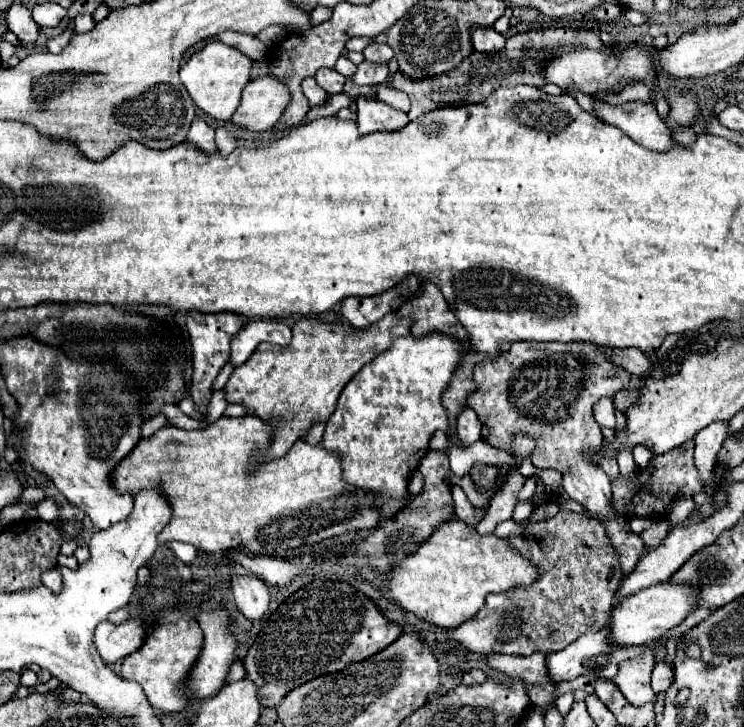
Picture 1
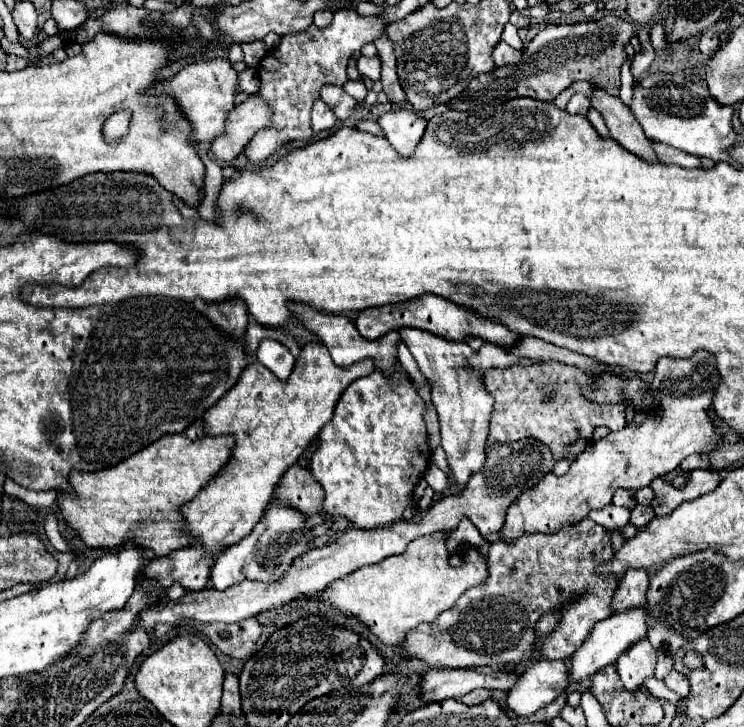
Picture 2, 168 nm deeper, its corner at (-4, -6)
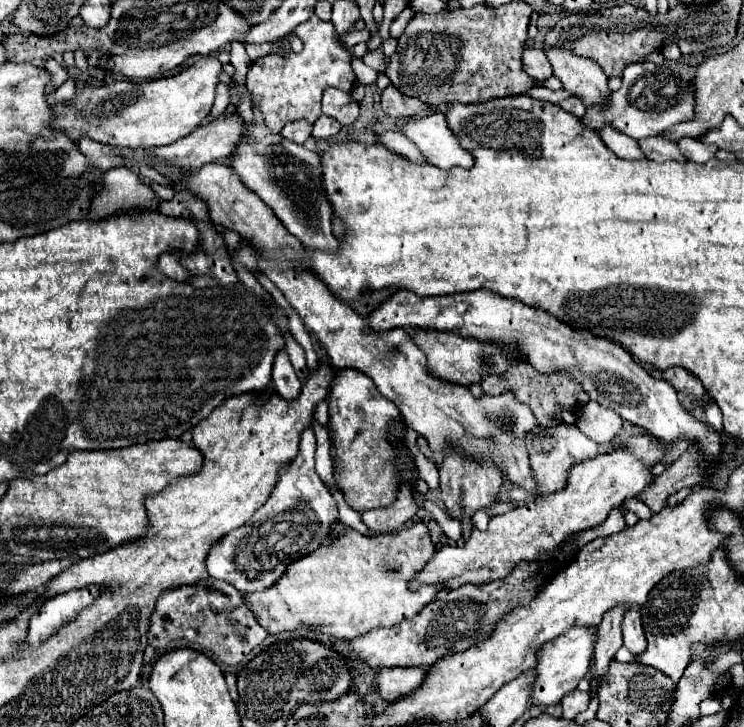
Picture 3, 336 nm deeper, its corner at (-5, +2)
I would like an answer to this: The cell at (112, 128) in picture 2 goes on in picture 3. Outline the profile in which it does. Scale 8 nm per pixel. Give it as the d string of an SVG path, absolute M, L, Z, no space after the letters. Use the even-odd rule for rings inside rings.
M203 57L181 73L155 81L115 81L111 85L77 83L75 99L53 105L59 113L59 119L53 125L57 129L65 129L75 141L85 133L91 139L113 147L135 149L169 145L193 133L209 115L221 71L223 65L217 57ZM71 103L77 109L71 109Z

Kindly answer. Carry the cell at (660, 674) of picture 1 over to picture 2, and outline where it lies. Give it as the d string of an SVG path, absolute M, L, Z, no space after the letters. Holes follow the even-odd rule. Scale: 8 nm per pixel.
M672 671L672 673L666 677L666 685L668 685L668 689L676 691L680 697L688 697L688 693L690 693L688 679L686 679L682 673L678 673L678 671Z

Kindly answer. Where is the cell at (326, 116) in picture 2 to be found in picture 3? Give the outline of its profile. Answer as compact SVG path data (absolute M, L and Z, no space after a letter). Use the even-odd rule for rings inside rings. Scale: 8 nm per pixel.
M321 115L315 121L315 125L313 125L313 137L317 137L317 139L329 139L329 137L337 135L339 129L341 129L341 125L339 125L337 119L327 117L327 115Z

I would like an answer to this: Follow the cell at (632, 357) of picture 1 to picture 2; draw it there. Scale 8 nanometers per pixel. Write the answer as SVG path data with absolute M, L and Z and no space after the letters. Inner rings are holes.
M404 327L400 329L400 335L404 343L408 345L412 357L416 359L422 375L432 383L432 403L436 405L438 417L440 417L440 433L442 433L442 449L446 451L450 477L460 487L468 485L468 479L472 473L478 473L484 467L486 461L486 437L488 437L488 425L490 425L490 411L492 411L492 395L486 391L484 383L478 379L478 373L490 369L490 367L508 367L520 357L528 357L532 361L560 361L574 365L582 371L590 373L602 373L612 371L620 373L618 367L608 367L592 357L584 357L580 353L572 353L564 347L556 347L552 343L540 341L536 337L522 337L516 345L516 349L498 349L496 345L484 343L480 353L474 353L466 343L454 343L446 341L438 335L432 335L422 329ZM472 365L472 367L468 367Z

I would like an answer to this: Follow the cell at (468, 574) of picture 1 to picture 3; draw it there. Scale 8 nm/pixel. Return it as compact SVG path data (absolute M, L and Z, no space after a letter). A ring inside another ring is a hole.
M415 523L409 529L385 533L385 535L361 535L355 529L347 527L343 535L339 535L333 543L321 545L313 553L297 559L277 585L245 595L245 605L255 613L257 621L269 633L281 633L287 629L295 629L299 625L317 625L323 633L335 635L339 639L353 639L369 633L377 627L391 627L403 619L417 615L427 603L437 599L439 593L445 591L443 585L421 585L417 591L411 591L411 579L423 569L423 565L435 555L437 547L429 539L429 529L423 523Z

